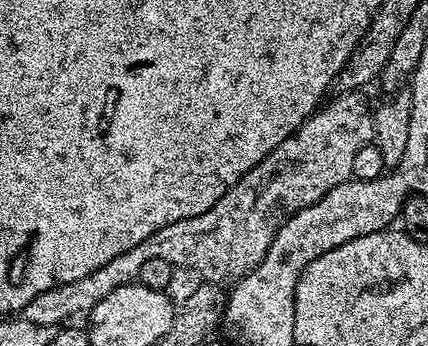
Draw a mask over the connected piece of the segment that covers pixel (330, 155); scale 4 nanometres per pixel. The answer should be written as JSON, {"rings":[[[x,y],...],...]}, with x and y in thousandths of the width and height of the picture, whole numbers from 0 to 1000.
{"rings":[[[799,263],[787,275],[792,280],[783,292],[764,289],[680,396],[664,402],[664,413],[654,413],[617,460],[607,460],[607,471],[598,471],[589,494],[579,494],[544,540],[530,546],[502,592],[477,610],[477,621],[393,645],[393,656],[374,656],[374,668],[346,679],[336,702],[318,702],[308,725],[290,725],[290,737],[271,737],[271,749],[243,760],[243,772],[215,783],[215,795],[196,795],[196,806],[178,806],[168,818],[150,818],[103,841],[84,864],[75,864],[75,876],[61,882],[58,925],[86,939],[136,945],[161,931],[154,928],[161,916],[182,916],[189,905],[192,913],[208,908],[210,896],[224,887],[224,876],[262,853],[271,829],[315,821],[327,795],[327,769],[353,749],[383,749],[383,760],[404,766],[409,777],[456,777],[481,818],[521,818],[519,812],[528,809],[544,818],[558,801],[586,789],[607,760],[607,749],[617,749],[673,610],[678,616],[701,610],[745,581],[757,561],[776,552],[776,540],[794,540],[794,529],[820,520],[827,509],[822,468],[832,462],[841,425],[871,410],[869,303],[862,303],[843,280],[848,272],[836,263]]]}

